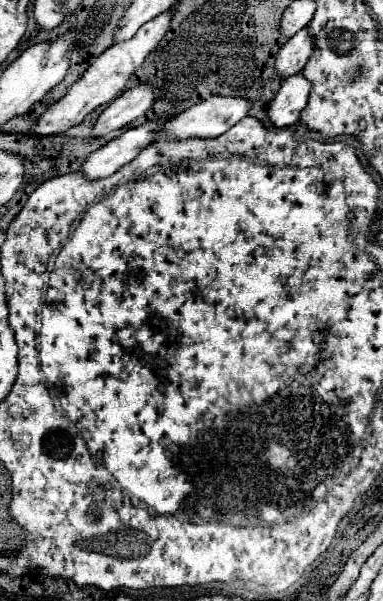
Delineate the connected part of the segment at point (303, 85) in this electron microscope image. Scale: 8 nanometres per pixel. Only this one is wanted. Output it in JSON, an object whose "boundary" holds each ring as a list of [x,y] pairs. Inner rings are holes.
{"boundary":[[[301,72],[281,82],[279,92],[269,102],[267,108],[267,116],[273,122],[273,126],[285,128],[285,126],[293,126],[299,120],[301,110],[307,106],[309,88],[311,84],[309,80],[305,80],[305,76],[301,76]]]}

